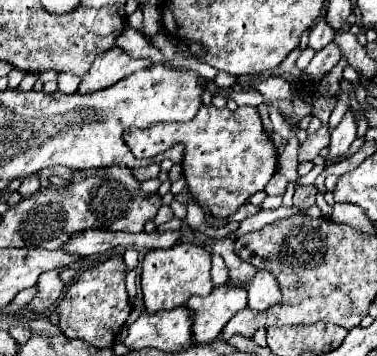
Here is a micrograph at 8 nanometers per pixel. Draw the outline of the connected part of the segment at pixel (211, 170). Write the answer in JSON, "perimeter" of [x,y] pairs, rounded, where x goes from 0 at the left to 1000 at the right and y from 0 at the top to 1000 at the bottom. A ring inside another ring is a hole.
{"perimeter":[[[533,298],[523,326],[496,348],[411,348],[401,360],[342,360],[332,399],[358,444],[398,444],[451,416],[454,404],[491,404],[485,489],[501,534],[528,573],[549,573],[570,612],[602,612],[660,562],[676,539],[698,534],[729,489],[735,421],[719,382],[698,365],[676,298],[634,298],[629,309]]]}

